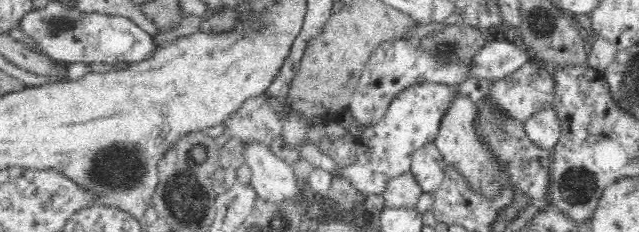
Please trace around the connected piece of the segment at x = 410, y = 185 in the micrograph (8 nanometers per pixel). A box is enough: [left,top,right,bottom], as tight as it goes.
[383,171,424,208]

